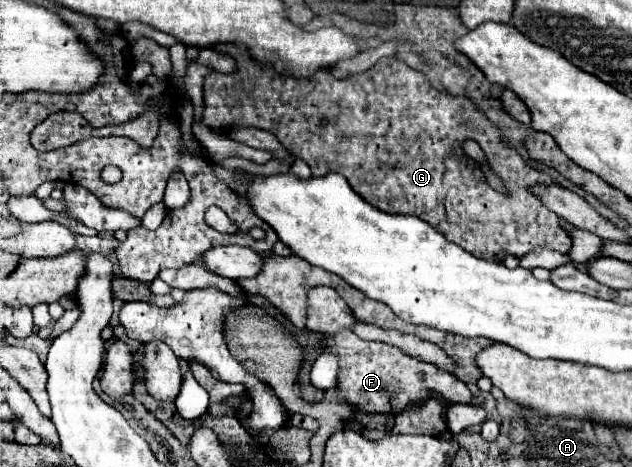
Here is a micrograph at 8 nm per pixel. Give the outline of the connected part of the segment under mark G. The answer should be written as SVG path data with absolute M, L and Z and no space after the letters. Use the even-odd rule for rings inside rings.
M219 43L217 51L231 55L237 61L237 73L223 75L211 71L211 75L205 79L203 123L209 129L225 133L239 125L267 129L285 145L291 155L303 159L311 167L311 173L315 177L327 175L329 171L345 175L349 185L367 203L385 213L405 213L427 221L449 241L457 243L477 259L489 261L493 257L493 261L503 261L507 255L523 257L537 245L555 249L559 253L567 253L571 249L569 235L559 225L559 217L543 207L543 203L529 189L537 183L551 185L553 181L537 169L529 167L515 149L509 149L505 143L501 143L499 129L487 121L487 117L473 105L473 101L465 97L451 97L433 89L423 73L407 67L395 57L381 59L381 63L375 63L375 67L365 73L349 77L349 81L339 81L327 69L301 79L289 73L277 73L271 65L255 63L255 59L249 55L249 47L243 47L243 43ZM321 117L327 117L329 123L321 125ZM465 139L475 139L481 145L485 155L489 155L491 169L503 179L509 193L499 193L487 185L481 165L477 161L473 163L463 153L461 145Z

